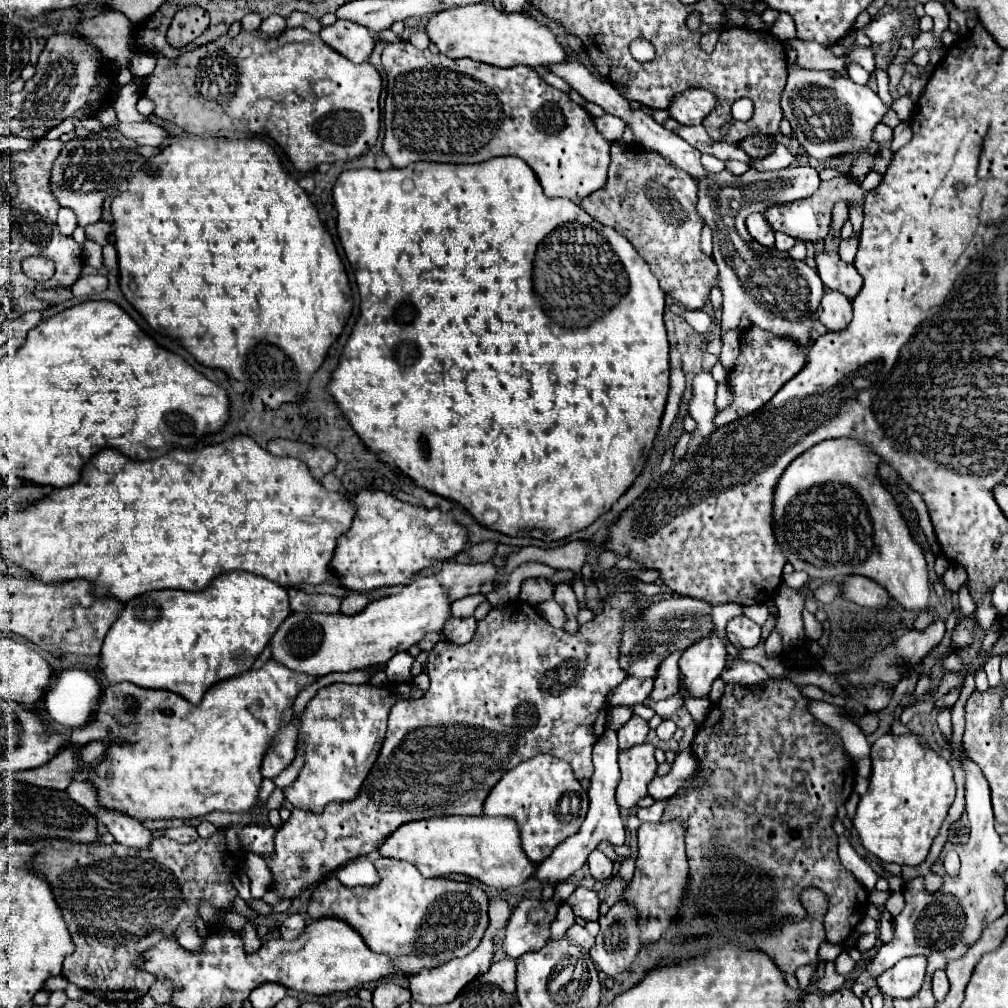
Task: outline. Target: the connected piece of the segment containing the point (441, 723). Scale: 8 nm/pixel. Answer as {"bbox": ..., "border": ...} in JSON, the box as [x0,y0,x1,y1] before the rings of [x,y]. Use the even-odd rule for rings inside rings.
{"bbox":[266,593,644,897],"border":[[[612,593],[606,595],[604,599],[604,611],[600,615],[596,615],[592,621],[588,621],[586,625],[582,625],[576,633],[568,633],[564,629],[556,629],[552,627],[538,611],[534,611],[528,603],[524,601],[514,601],[508,603],[504,607],[494,607],[482,621],[478,621],[476,633],[472,637],[470,643],[466,645],[454,645],[446,639],[440,639],[434,649],[430,651],[430,659],[426,663],[426,673],[430,677],[430,689],[424,693],[422,699],[408,699],[408,701],[398,701],[392,711],[390,711],[390,719],[388,719],[388,733],[386,733],[386,741],[382,745],[380,757],[374,763],[368,779],[364,781],[364,787],[358,795],[358,799],[348,801],[348,803],[330,803],[322,815],[310,813],[310,811],[302,811],[302,809],[294,809],[290,819],[276,831],[274,837],[274,845],[276,845],[276,853],[272,859],[266,859],[272,875],[274,875],[274,885],[272,889],[280,891],[284,897],[298,897],[302,893],[302,889],[306,889],[308,885],[312,885],[314,881],[322,879],[326,873],[330,873],[332,869],[336,869],[338,865],[346,863],[348,859],[366,855],[370,851],[374,851],[378,845],[382,845],[382,841],[386,841],[386,837],[396,831],[400,825],[416,821],[416,819],[428,819],[428,817],[438,817],[438,815],[482,815],[482,807],[484,801],[488,797],[488,793],[492,791],[492,787],[502,779],[504,773],[508,773],[510,769],[514,769],[518,763],[538,755],[538,753],[548,753],[554,755],[558,759],[564,759],[566,763],[572,765],[576,779],[588,779],[592,777],[592,747],[598,741],[598,737],[604,733],[606,729],[606,721],[608,721],[608,703],[606,703],[606,695],[610,689],[614,689],[620,681],[624,681],[624,677],[628,677],[628,673],[620,667],[620,641],[622,641],[622,633],[626,623],[636,621],[640,617],[640,613],[644,611],[644,607],[640,605],[640,599],[634,593]]]}

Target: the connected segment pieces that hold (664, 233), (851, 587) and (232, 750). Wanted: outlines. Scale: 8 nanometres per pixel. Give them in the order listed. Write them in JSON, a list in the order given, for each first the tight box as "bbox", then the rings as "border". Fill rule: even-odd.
[{"bbox":[580,143,718,311],"border":[[[612,143],[610,153],[612,153],[612,161],[608,171],[608,183],[600,191],[584,197],[580,207],[602,225],[608,225],[620,235],[624,235],[634,245],[640,257],[650,265],[652,275],[658,279],[666,295],[682,303],[684,309],[688,311],[702,309],[710,297],[710,291],[718,287],[718,269],[716,269],[716,261],[700,249],[702,221],[696,211],[696,201],[698,201],[696,181],[692,181],[688,173],[672,167],[658,153],[648,153],[636,147],[620,147],[618,143]]]},{"bbox":[844,575,890,607],"border":[[[850,575],[844,579],[844,597],[862,607],[886,607],[890,601],[884,587],[862,575]]]},{"bbox":[70,659,318,821],"border":[[[268,659],[260,669],[250,669],[244,675],[230,677],[214,685],[200,705],[192,705],[172,691],[142,689],[132,683],[112,683],[106,687],[94,721],[74,729],[70,739],[74,745],[86,745],[96,739],[110,741],[108,751],[90,777],[98,789],[100,803],[108,809],[122,811],[138,821],[144,819],[192,819],[204,817],[212,811],[248,813],[258,807],[258,791],[262,783],[262,759],[282,729],[284,711],[292,705],[294,697],[318,677],[296,673],[276,659]]]}]

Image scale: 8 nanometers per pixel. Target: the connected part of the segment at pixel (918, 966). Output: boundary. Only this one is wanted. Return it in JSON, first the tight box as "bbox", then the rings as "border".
{"bbox":[878,959,926,999],"border":[[[902,959],[892,969],[880,975],[878,987],[884,995],[890,995],[894,999],[910,999],[916,995],[924,983],[924,971],[926,961],[920,959]]]}

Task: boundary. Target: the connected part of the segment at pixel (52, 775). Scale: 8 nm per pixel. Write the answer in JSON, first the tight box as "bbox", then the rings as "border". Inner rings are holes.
{"bbox":[4,747,80,789],"border":[[[66,747],[50,763],[46,763],[38,769],[4,773],[4,777],[14,779],[14,781],[24,781],[24,783],[30,783],[30,785],[36,785],[36,787],[66,789],[72,783],[78,767],[80,767],[78,755],[74,755],[74,751],[70,747]]]}

